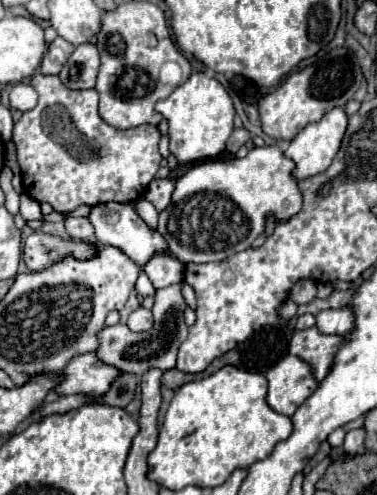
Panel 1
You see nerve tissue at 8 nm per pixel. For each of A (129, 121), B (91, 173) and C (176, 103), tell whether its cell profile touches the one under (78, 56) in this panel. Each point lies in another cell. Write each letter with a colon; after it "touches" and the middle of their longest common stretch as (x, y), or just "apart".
A: touches (100, 63)
B: touches (72, 88)
C: apart

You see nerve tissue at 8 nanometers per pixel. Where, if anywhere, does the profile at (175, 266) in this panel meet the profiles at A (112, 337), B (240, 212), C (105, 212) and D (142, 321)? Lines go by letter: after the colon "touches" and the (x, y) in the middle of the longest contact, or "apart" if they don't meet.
A: touches (169, 285)
B: touches (175, 257)
C: touches (152, 254)
D: apart

